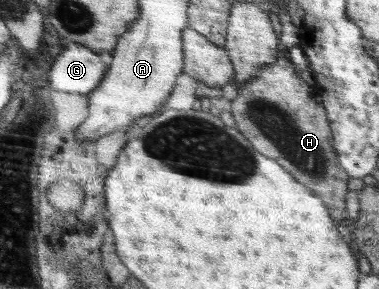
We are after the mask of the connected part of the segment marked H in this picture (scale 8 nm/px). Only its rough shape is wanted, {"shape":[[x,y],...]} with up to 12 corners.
{"shape":[[284,50],[231,101],[237,130],[347,218],[349,176]]}

